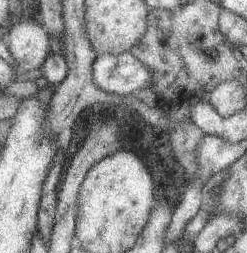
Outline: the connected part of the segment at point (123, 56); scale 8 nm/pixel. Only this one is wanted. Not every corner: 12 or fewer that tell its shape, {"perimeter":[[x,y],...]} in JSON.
{"perimeter":[[130,51],[96,55],[92,79],[102,91],[129,97],[150,86]]}

